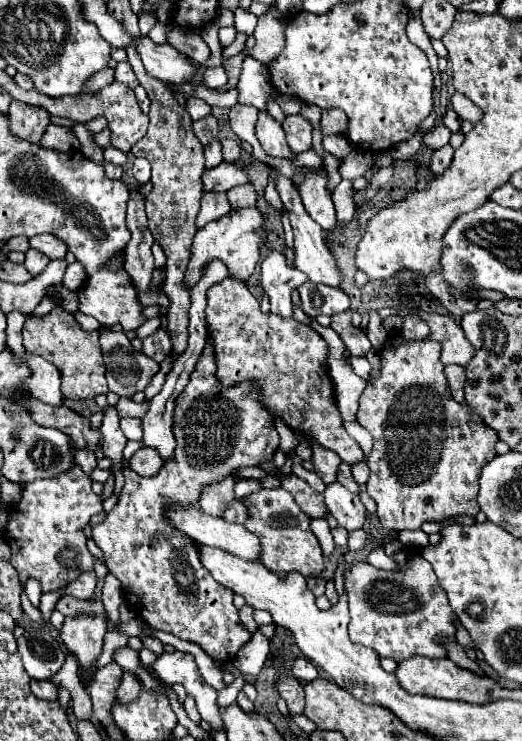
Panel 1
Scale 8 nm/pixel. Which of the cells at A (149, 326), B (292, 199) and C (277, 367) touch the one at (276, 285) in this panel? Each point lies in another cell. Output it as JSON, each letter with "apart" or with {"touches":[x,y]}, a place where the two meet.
{"A":"apart","B":{"touches":[300,270]},"C":{"touches":[280,316]}}

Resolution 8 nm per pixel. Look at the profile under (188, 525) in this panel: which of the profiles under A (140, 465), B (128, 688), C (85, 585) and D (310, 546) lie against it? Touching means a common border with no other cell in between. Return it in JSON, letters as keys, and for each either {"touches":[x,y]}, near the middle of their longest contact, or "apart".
{"A":"apart","B":"apart","C":"apart","D":{"touches":[258,539]}}

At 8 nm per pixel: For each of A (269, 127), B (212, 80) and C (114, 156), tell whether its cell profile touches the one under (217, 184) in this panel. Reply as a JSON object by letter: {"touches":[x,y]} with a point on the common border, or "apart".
{"A":"apart","B":"apart","C":"apart"}

